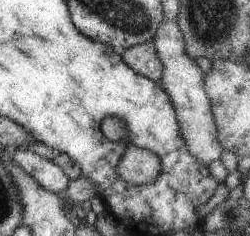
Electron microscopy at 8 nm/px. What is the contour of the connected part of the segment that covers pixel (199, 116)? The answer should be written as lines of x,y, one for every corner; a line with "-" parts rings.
165,18
156,30
152,43
163,63
163,76
160,84
171,99
186,147
192,157
208,166
212,161
220,159
223,147
219,142
217,125
210,109
210,100
205,92
204,72
189,55
186,55
182,32
177,23

